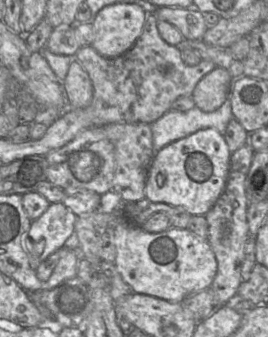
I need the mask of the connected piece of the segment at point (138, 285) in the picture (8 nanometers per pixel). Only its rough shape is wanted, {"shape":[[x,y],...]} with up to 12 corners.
{"shape":[[101,195],[114,265],[134,293],[181,303],[217,261],[187,228],[146,232]]}

